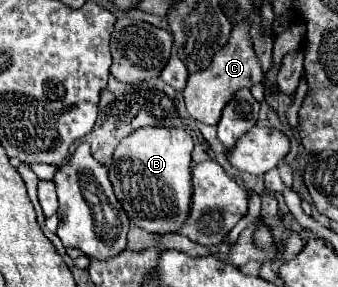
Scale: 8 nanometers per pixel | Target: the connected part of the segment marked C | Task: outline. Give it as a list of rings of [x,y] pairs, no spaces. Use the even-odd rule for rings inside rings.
[[[243,21],[231,31],[231,39],[213,57],[211,67],[205,69],[205,71],[189,75],[187,87],[183,89],[187,111],[193,119],[197,119],[201,123],[217,125],[225,105],[229,103],[229,97],[233,97],[233,93],[237,93],[237,89],[251,89],[253,83],[261,83],[261,81],[263,81],[263,73],[261,73],[261,65],[259,65],[259,61],[253,53],[253,47],[251,47],[249,23]]]

